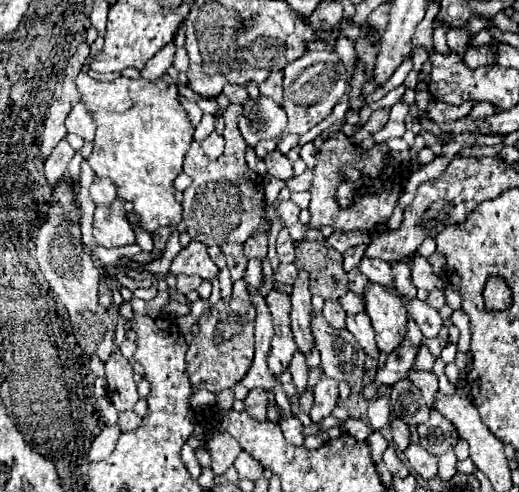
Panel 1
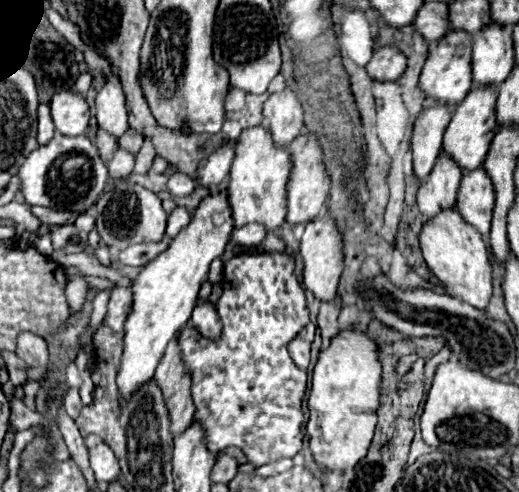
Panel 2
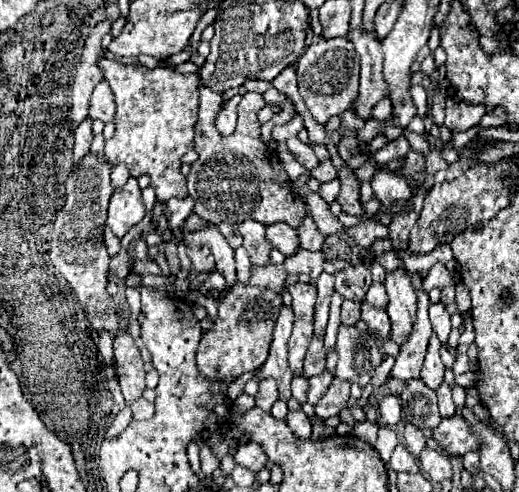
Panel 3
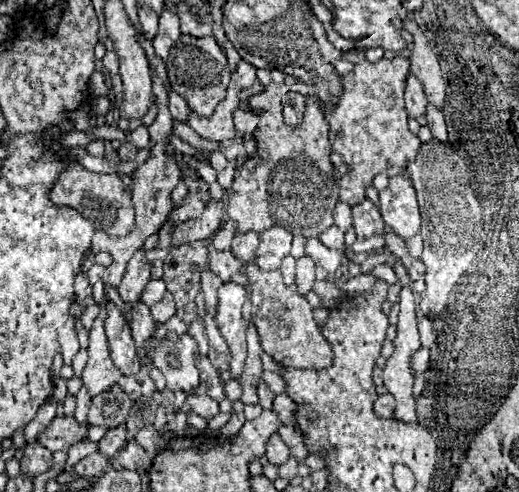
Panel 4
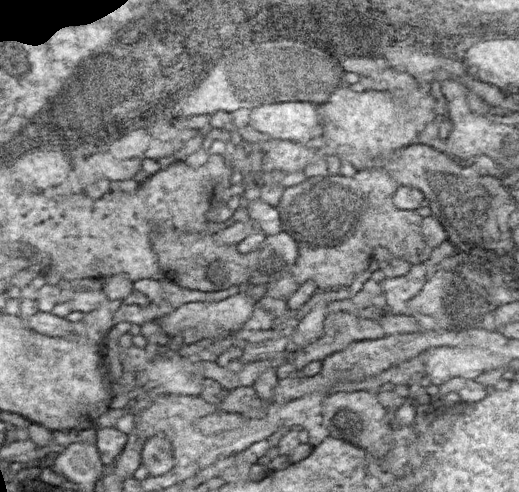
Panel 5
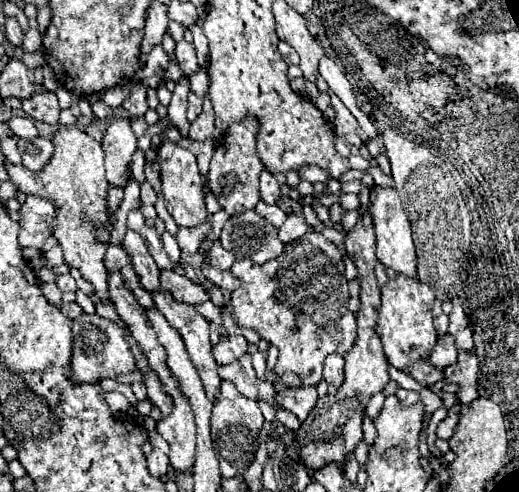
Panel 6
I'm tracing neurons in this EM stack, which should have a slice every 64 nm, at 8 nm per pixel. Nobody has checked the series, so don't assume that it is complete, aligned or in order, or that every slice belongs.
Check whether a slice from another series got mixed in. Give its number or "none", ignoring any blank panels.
2

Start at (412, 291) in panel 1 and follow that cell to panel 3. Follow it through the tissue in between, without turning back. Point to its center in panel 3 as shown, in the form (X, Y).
(408, 366)

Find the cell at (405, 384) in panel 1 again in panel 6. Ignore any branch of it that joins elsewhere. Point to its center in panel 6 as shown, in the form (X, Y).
(35, 152)

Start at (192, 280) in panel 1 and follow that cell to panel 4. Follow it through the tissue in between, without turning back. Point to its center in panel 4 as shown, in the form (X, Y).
(329, 259)

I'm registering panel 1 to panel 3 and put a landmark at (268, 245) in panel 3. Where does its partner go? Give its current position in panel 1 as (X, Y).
(248, 262)

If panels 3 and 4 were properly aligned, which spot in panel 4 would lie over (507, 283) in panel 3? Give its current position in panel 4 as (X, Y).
(36, 268)

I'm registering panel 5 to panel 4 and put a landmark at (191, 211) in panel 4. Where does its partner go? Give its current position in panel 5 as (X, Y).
(333, 322)

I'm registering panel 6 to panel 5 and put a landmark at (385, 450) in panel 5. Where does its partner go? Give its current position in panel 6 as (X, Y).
(73, 387)

